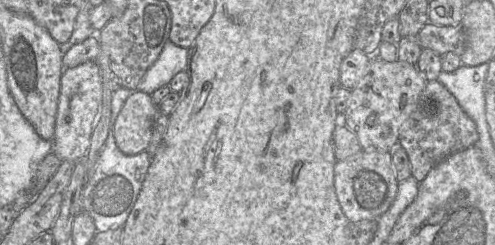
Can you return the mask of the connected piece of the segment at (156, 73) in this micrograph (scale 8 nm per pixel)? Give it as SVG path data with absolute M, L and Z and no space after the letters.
M168 40L157 60L138 84L137 90L151 95L154 91L168 86L177 73L187 69L188 58L189 49L177 46Z

